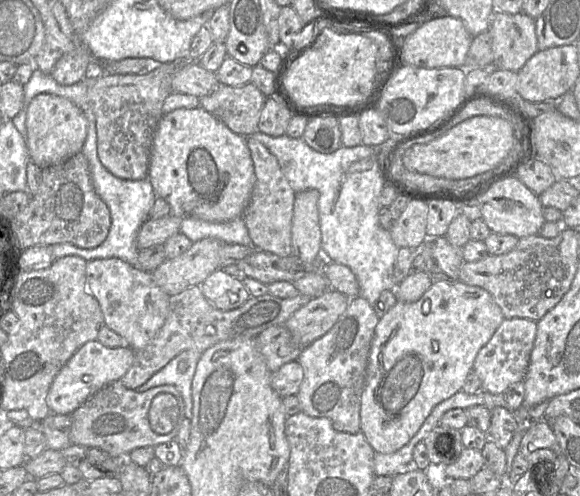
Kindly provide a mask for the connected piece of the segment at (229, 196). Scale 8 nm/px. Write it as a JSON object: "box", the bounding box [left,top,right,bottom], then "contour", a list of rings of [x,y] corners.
{"box":[147,105,255,222],"contour":[[[200,105],[192,109],[175,109],[162,115],[153,136],[147,177],[156,196],[170,205],[169,215],[195,217],[209,222],[242,217],[255,184],[254,164],[246,138],[233,132]]]}

